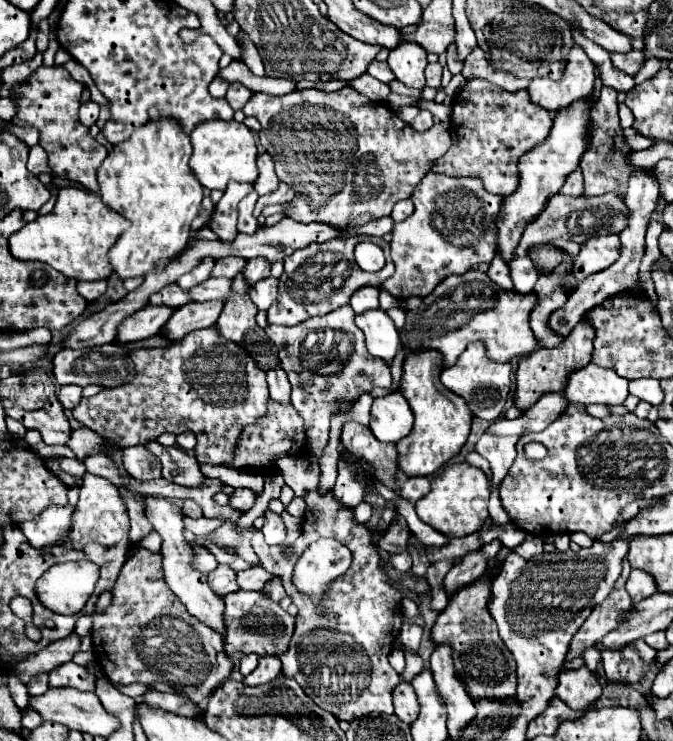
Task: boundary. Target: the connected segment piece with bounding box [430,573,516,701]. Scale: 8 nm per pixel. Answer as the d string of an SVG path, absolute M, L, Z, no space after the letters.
M488 573L482 579L462 587L450 597L448 607L438 615L432 627L432 643L452 647L452 659L456 667L456 675L464 683L468 695L476 699L508 699L516 693L516 661L508 647L504 647L498 627L488 613L488 597L490 597L490 577Z

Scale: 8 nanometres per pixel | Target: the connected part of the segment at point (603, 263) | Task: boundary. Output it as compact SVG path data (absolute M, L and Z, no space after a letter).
M600 235L600 237L590 237L580 253L574 259L574 277L586 279L588 275L600 273L606 267L610 267L620 255L620 241L618 235Z

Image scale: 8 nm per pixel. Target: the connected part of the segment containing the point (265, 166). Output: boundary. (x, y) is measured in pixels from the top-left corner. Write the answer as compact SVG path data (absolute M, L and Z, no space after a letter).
M268 153L260 155L258 157L258 169L260 169L260 175L254 183L254 189L258 191L258 195L266 195L266 193L272 193L276 191L278 187L278 177L276 177L276 171L274 171L274 163L272 163L272 157Z

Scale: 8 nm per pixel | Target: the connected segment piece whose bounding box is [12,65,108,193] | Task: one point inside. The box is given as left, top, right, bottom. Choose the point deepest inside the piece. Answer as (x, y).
(49, 101)

